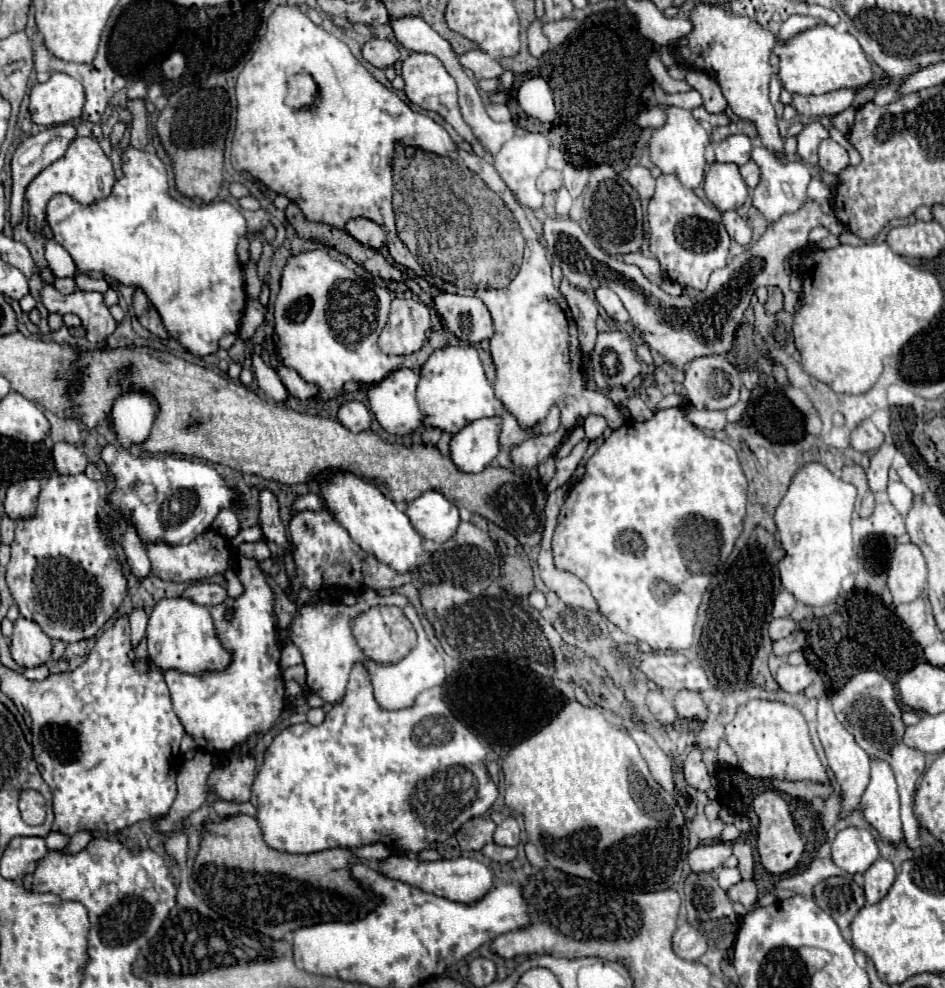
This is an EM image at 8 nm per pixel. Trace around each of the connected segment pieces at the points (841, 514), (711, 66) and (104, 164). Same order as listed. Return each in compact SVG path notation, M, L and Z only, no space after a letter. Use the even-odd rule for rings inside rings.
M812 462L812 464L804 466L804 468L794 476L794 480L792 480L792 484L790 484L786 496L782 498L782 502L780 502L780 506L778 506L776 514L774 514L774 520L776 520L778 532L780 532L780 544L782 544L784 552L786 552L786 556L778 562L782 588L784 588L786 592L790 592L798 602L802 602L802 604L806 604L806 606L820 606L820 608L822 608L822 606L828 606L830 602L834 602L834 600L838 598L838 594L840 594L840 584L842 584L842 580L850 574L850 566L852 566L852 560L854 560L854 544L852 544L852 526L850 526L850 520L851 523L854 523L858 518L862 518L862 516L858 516L858 512L856 512L856 502L854 506L854 498L856 498L856 488L852 488L852 484L842 482L840 478L836 478L836 476L834 476L828 468L824 468L822 464Z
M698 4L694 12L690 14L690 20L696 24L696 32L692 32L692 40L680 40L676 56L686 68L708 72L710 76L716 76L716 82L722 88L724 98L728 100L728 106L738 118L752 120L758 130L758 144L774 152L780 160L786 160L784 156L784 140L778 132L776 114L768 98L768 82L772 74L770 66L770 54L776 42L776 36L768 30L760 28L754 20L736 16L722 6L712 4Z
M76 138L66 156L60 158L56 164L50 164L40 176L36 176L28 188L26 188L26 202L28 202L28 228L30 232L38 234L46 222L46 204L50 202L52 196L56 194L68 194L72 200L76 200L82 206L88 206L96 200L106 198L112 192L116 178L114 178L114 168L104 150L100 148L96 138Z

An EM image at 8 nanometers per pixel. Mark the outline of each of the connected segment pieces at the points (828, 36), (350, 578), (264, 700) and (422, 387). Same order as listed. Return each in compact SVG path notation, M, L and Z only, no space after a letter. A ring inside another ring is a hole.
M814 26L786 44L776 44L774 54L780 58L780 82L792 94L826 94L840 88L862 88L872 82L872 62L860 42L850 32L836 32L832 26Z
M304 510L296 514L290 522L292 554L296 560L296 578L298 586L320 590L324 586L342 586L350 592L360 592L364 588L374 588L376 592L394 590L406 582L412 582L418 576L400 576L392 572L386 564L380 564L374 556L364 554L362 548L348 536L346 528L330 512L310 512Z
M240 555L235 559L234 571L244 584L244 594L210 608L220 640L234 654L232 664L224 672L206 674L202 678L176 670L164 672L176 716L184 730L206 752L230 752L252 734L270 730L286 701L282 672L278 668L280 648L272 624L272 590L267 576L260 570L258 561ZM226 610L234 610L234 616L226 618Z
M448 346L444 350L436 350L422 366L416 396L418 396L420 410L426 416L424 422L432 428L440 428L450 434L458 432L460 428L464 428L464 424L470 424L472 420L498 416L502 420L502 446L520 444L526 436L534 436L540 432L546 432L546 434L554 432L560 424L560 418L556 422L552 416L552 418L546 418L544 424L538 424L532 430L524 430L516 422L516 418L510 412L506 412L506 408L494 398L494 388L484 376L484 368L474 346Z

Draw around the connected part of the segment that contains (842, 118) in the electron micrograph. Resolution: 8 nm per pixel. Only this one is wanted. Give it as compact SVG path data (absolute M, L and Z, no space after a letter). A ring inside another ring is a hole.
M850 106L850 108L846 108L844 112L832 116L832 122L834 122L834 126L836 126L840 132L848 134L848 132L850 132L850 126L854 124L854 114L856 114L856 110Z

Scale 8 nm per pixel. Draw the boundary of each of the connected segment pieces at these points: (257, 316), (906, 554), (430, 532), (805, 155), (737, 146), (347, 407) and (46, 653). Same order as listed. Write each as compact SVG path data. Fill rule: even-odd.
M248 300L248 308L246 308L246 312L244 312L244 320L242 320L242 326L240 326L238 336L240 336L244 342L248 342L248 340L254 336L256 328L258 328L262 322L264 322L264 312L262 312L260 302L258 302L258 300Z
M898 544L890 570L888 570L888 588L894 598L894 604L912 602L922 596L926 588L926 560L914 544Z
M434 490L424 492L420 498L408 502L406 514L414 528L422 534L422 546L430 554L434 553L434 548L439 544L450 540L460 524L458 508Z
M818 120L806 124L806 128L796 136L798 140L796 154L800 156L800 160L806 164L818 164L818 144L828 136L830 136L828 130Z
M732 134L726 136L718 146L716 146L716 162L734 162L738 166L746 164L750 160L754 142L746 134Z
M356 400L340 406L338 420L340 420L340 424L344 424L354 434L368 430L370 424L372 424L372 416L370 416L368 408L362 402L356 402Z
M20 616L14 622L10 652L12 652L12 658L16 660L18 666L34 668L34 666L42 666L50 660L52 642L40 630L40 626L36 622Z

